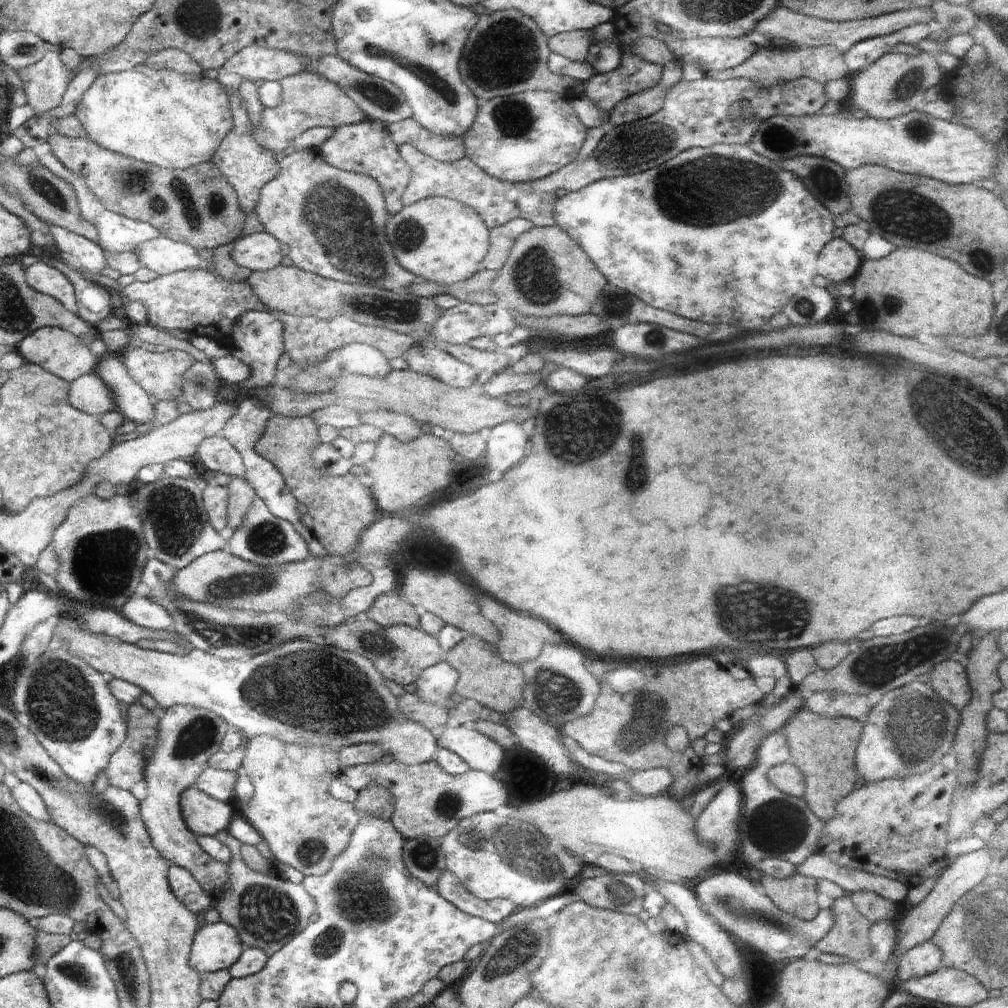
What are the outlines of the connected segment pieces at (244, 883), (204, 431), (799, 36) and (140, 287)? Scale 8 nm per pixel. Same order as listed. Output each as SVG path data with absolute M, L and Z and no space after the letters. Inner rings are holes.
M228 831L214 836L229 848L233 859L229 860L228 880L221 889L223 894L217 896L212 908L218 910L222 921L236 930L245 947L256 947L272 956L315 918L314 897L302 883L292 883L278 874L252 870L241 857L241 842Z
M231 401L217 402L209 409L192 409L188 413L180 413L176 420L165 425L156 425L148 434L127 442L116 443L116 448L108 458L102 457L100 462L92 462L88 466L88 478L80 482L80 488L74 488L74 496L82 498L92 494L100 480L108 480L112 484L131 484L138 471L146 465L163 465L174 459L187 459L196 454L199 444L208 437L222 435L224 425L234 414L237 407ZM98 474L98 476L96 476Z
M780 4L780 6L772 11L770 16L760 21L760 26L757 26L757 28L766 38L770 38L774 42L806 45L809 47L830 45L844 54L850 46L854 46L854 44L861 40L884 36L916 23L930 23L934 26L931 8L904 9L892 11L882 16L851 21L827 21L814 16L796 14L796 12L788 10L788 8L782 8L782 4Z
M75 261L67 263L79 271L85 279L94 281L106 288L116 288L119 290L125 302L141 302L147 310L149 323L159 329L186 330L193 335L211 338L212 340L224 340L231 336L232 327L236 324L239 316L246 311L268 311L283 322L286 328L286 317L288 314L280 311L270 311L262 302L258 300L258 295L253 292L248 282L227 281L218 276L200 270L184 269L174 271L169 275L158 275L152 281L134 281L126 287L120 287L118 281L98 274L93 275L84 271Z

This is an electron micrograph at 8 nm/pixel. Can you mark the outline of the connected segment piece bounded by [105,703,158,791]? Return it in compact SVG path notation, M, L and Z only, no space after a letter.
M141 703L129 706L127 738L111 757L105 770L112 787L130 791L136 782L142 780L146 766L144 750L146 746L152 746L154 736L154 726L148 726L148 722L158 722L158 718L152 716L152 713L154 712L150 712Z

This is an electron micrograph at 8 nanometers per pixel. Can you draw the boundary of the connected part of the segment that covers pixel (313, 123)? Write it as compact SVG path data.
M308 69L283 78L279 83L283 90L283 101L276 108L266 107L258 125L251 122L258 144L272 152L285 150L308 129L352 125L362 121L366 116L335 82Z

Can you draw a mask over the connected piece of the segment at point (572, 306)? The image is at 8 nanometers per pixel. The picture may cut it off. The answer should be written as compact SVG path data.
M546 226L546 228L532 228L516 240L516 244L512 246L512 252L492 288L498 295L499 304L502 304L502 300L504 300L504 302L508 302L508 304L504 304L505 306L512 306L526 316L548 318L554 314L574 316L574 314L588 312L592 302L596 300L596 296L600 294L600 290L604 286L606 286L606 278L596 270L596 266L586 256L586 252L558 226Z

